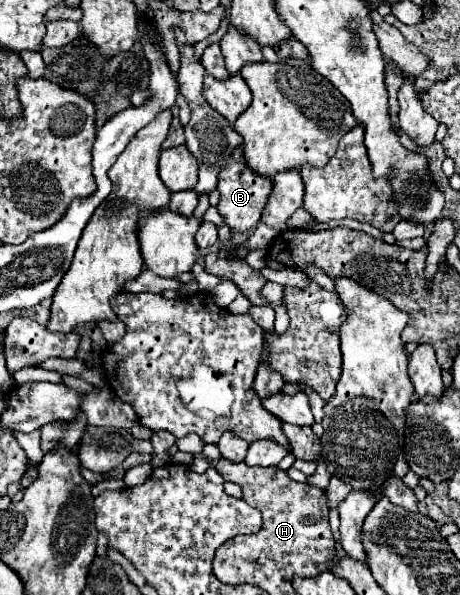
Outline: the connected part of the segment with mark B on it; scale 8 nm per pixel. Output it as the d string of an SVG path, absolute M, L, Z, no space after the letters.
M234 148L226 166L222 168L222 172L218 174L218 190L220 190L220 202L218 202L218 212L224 218L224 222L234 230L234 232L244 232L250 230L252 226L258 224L260 214L266 206L266 198L270 194L270 186L272 180L268 178L258 178L256 174L250 174L250 170L246 170L244 166L246 162L242 162L242 150Z

